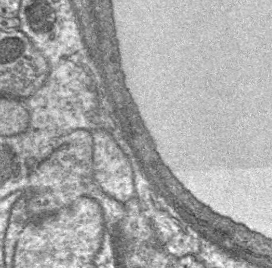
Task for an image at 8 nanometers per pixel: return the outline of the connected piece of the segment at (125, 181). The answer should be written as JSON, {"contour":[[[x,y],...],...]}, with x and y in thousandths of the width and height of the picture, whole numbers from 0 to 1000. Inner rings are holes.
{"contour":[[[360,481],[331,496],[346,679],[386,724],[460,761],[496,731],[482,612],[397,493]]]}

